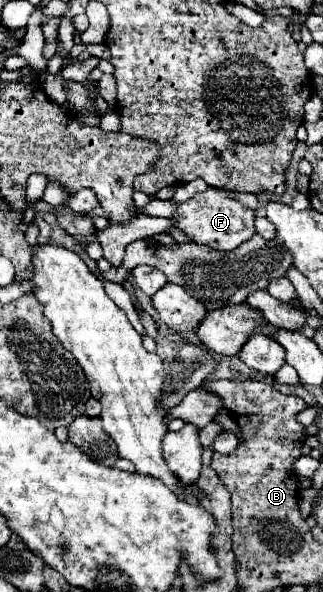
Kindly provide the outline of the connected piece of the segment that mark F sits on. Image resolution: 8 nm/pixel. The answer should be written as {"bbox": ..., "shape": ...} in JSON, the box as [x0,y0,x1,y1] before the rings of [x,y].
{"bbox":[172,188,256,252],"shape":[[[208,188],[206,192],[192,196],[190,200],[182,202],[176,208],[176,212],[172,214],[172,222],[176,224],[176,228],[180,228],[192,242],[206,244],[206,246],[210,246],[214,250],[222,250],[222,252],[234,250],[236,246],[248,242],[256,234],[254,218],[256,216],[250,208],[236,202],[228,192],[224,192],[220,188]]]}

